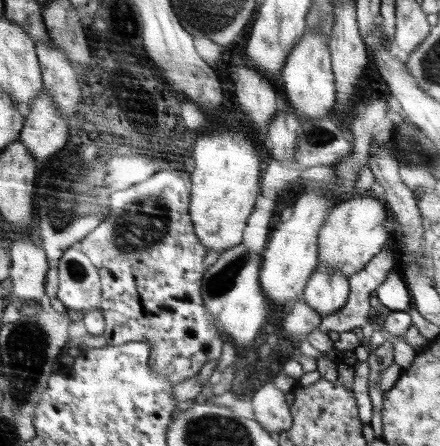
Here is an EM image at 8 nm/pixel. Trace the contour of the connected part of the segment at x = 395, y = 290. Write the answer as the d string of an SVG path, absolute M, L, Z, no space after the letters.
M392 269L388 277L375 289L378 301L393 311L408 311L412 307L412 297L399 269Z

